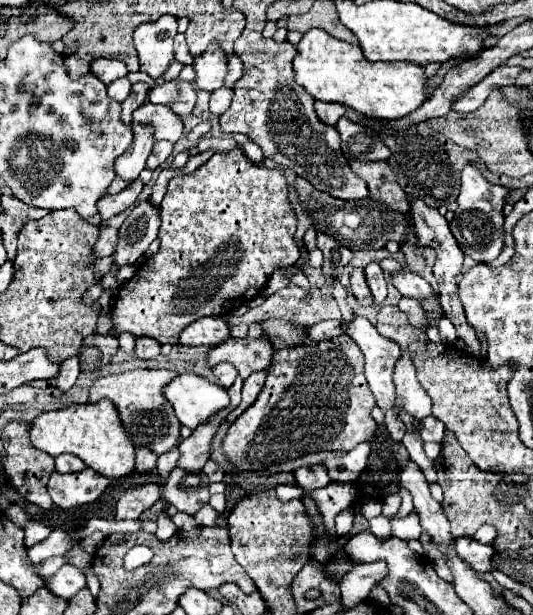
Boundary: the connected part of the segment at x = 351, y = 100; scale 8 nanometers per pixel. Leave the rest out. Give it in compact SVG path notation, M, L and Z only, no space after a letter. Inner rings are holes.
M321 28L307 30L295 48L297 48L297 56L293 58L295 80L315 100L343 104L369 118L399 120L409 112L417 110L427 98L425 72L417 64L369 62L359 46L341 42Z

